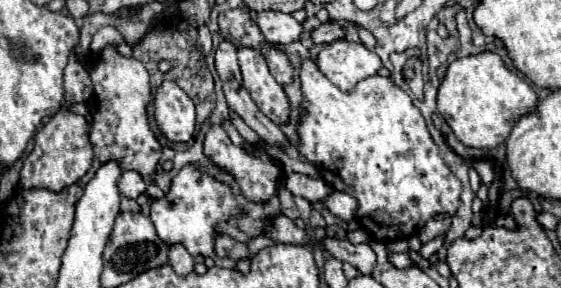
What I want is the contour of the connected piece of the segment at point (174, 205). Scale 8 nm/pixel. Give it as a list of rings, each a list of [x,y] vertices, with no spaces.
[[[190,163],[184,165],[180,173],[172,179],[170,191],[162,199],[152,201],[150,219],[158,231],[158,237],[166,245],[180,243],[192,257],[214,257],[214,237],[218,235],[218,223],[230,221],[240,213],[242,207],[236,201],[232,189],[224,181],[202,173],[196,163]]]

